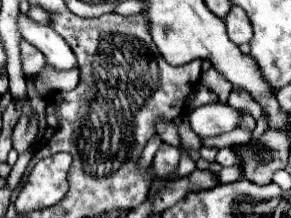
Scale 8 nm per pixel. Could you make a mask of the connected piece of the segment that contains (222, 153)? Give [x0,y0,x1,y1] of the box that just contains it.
[214,146,236,166]

